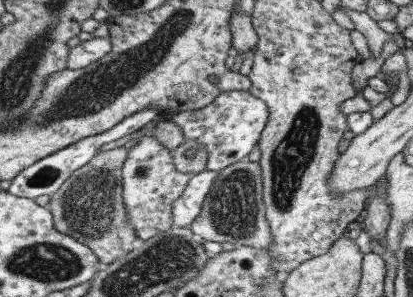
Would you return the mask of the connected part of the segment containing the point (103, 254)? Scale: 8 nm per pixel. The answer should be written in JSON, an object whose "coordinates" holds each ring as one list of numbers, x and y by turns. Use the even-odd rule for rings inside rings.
{"coordinates":[[124,146,97,152,89,162,64,180,64,183,50,195,48,203,54,227,87,245,102,265,111,264,121,255,132,251,132,241,138,238,128,221,123,204,121,169,127,155,128,150]]}

